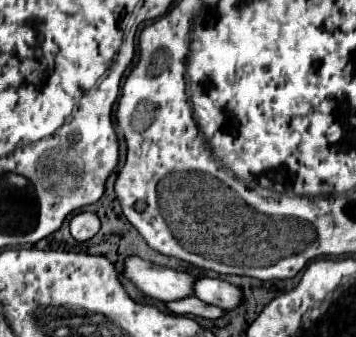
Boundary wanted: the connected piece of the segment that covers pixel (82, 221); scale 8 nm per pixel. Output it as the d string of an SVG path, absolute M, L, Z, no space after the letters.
M83 211L83 213L73 215L73 219L71 219L71 235L73 235L77 241L87 241L87 239L91 239L97 231L99 231L99 217L97 217L95 213Z

